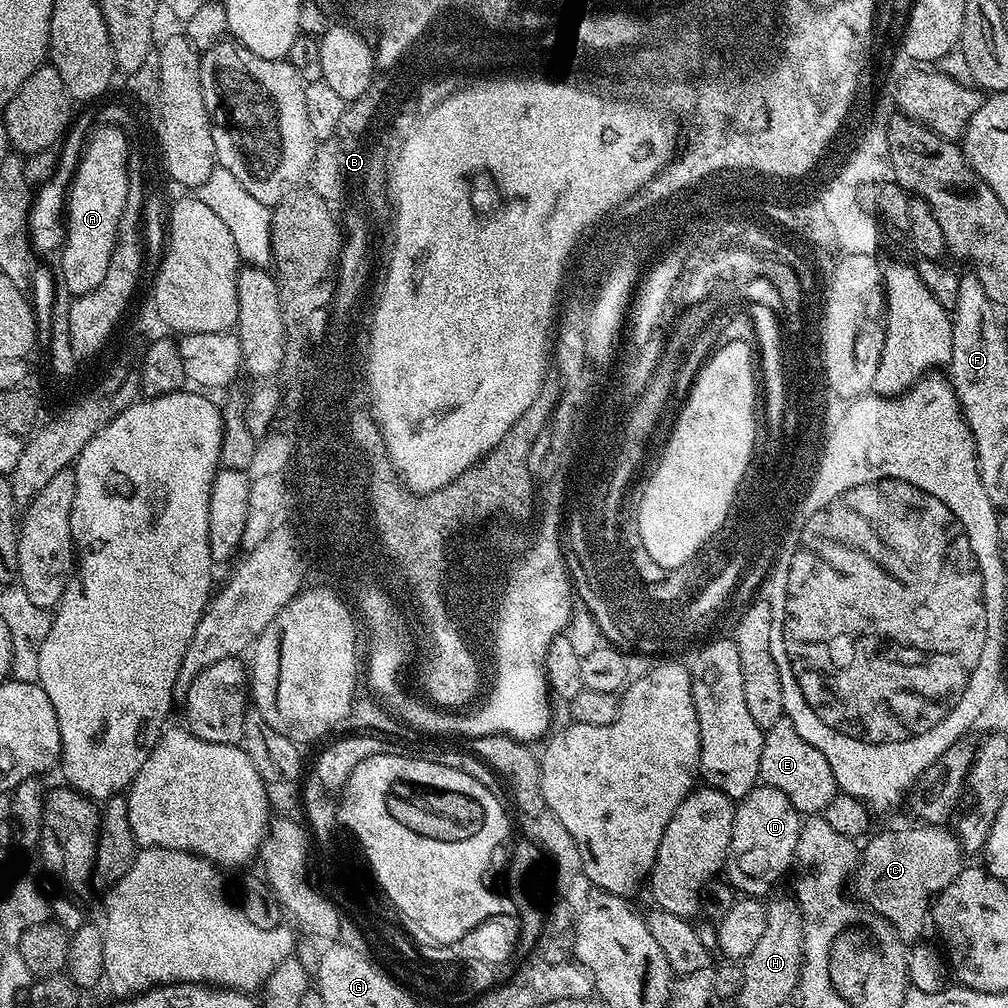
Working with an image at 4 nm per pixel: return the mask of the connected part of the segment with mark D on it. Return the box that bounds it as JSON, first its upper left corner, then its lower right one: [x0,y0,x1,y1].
[723,784,802,898]

